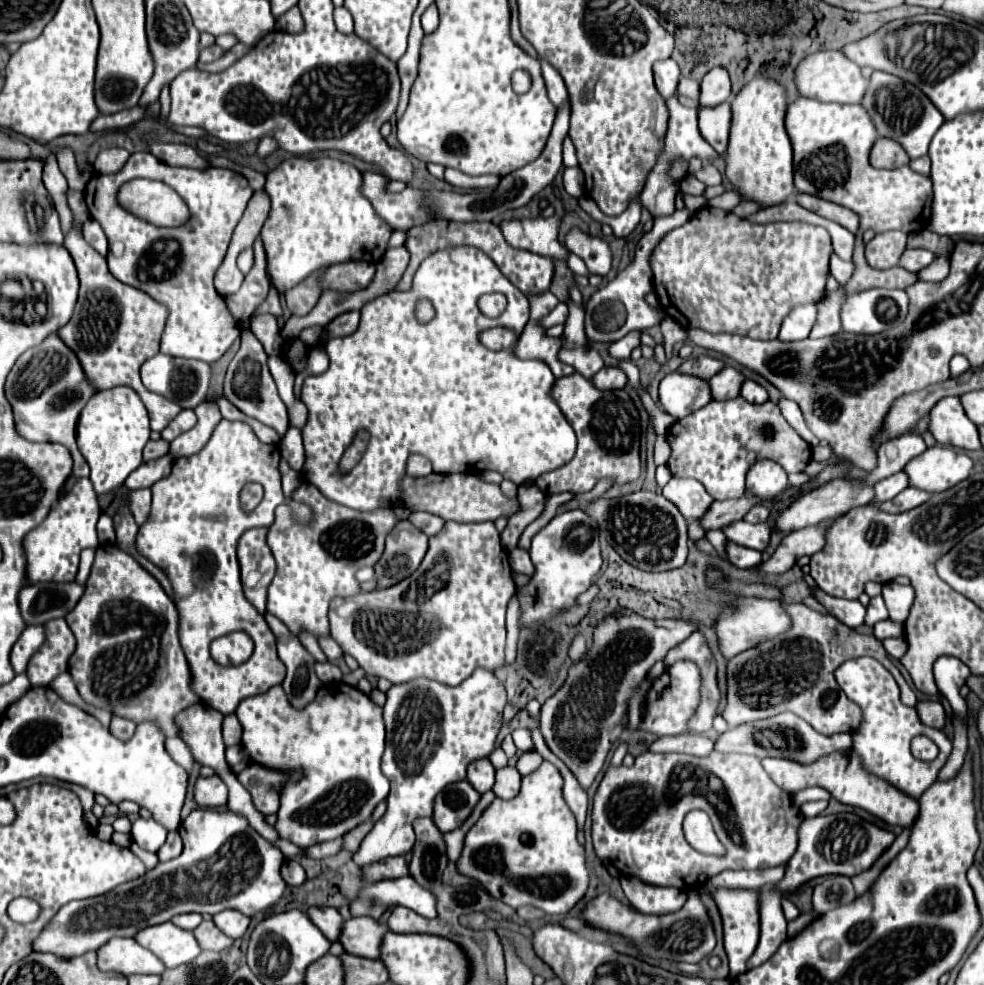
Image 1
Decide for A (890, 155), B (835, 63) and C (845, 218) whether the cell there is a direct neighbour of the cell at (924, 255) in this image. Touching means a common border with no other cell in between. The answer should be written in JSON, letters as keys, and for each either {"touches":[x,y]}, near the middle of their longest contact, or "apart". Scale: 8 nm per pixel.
{"A":"apart","B":"apart","C":"apart"}

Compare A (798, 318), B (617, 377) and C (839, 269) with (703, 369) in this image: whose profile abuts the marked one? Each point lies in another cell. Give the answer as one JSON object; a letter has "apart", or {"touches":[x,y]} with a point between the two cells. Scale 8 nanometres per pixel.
{"A":"apart","B":"apart","C":"apart"}

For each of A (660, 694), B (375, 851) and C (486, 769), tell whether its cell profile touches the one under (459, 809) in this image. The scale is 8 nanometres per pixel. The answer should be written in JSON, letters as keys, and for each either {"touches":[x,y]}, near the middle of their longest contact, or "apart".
{"A":"apart","B":{"touches":[441,790]},"C":{"touches":[473,786]}}

